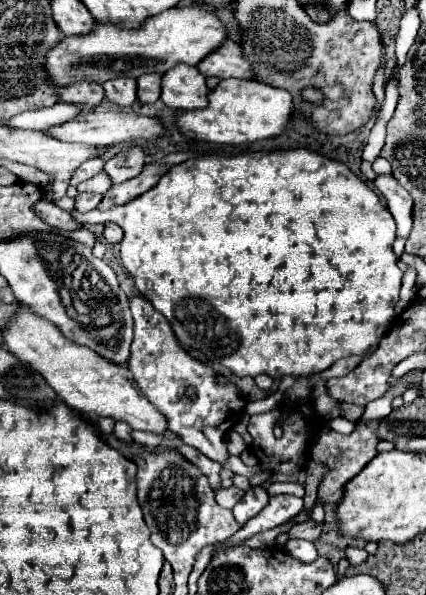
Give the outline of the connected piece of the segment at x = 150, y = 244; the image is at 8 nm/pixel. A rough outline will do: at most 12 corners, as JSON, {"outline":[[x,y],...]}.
{"outline":[[306,148],[178,164],[120,258],[236,376],[394,324],[394,218]]}

